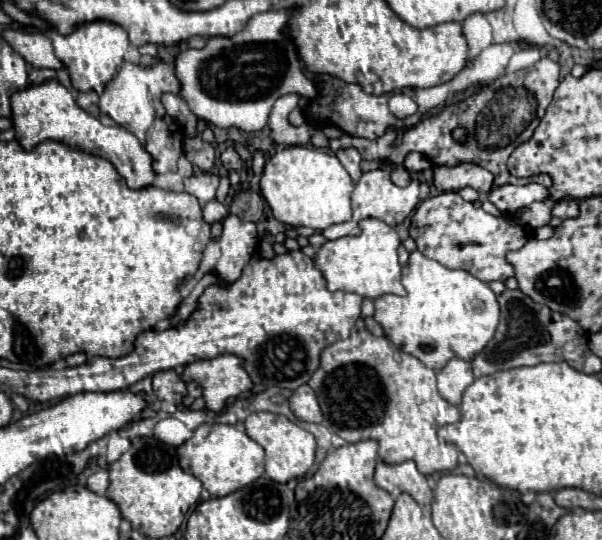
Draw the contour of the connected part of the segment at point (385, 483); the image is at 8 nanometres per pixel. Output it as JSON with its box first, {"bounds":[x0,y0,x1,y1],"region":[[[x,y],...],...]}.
{"bounds":[374,460,434,504],"region":[[[412,460],[402,462],[402,464],[376,464],[376,474],[374,474],[376,484],[390,492],[394,498],[402,492],[410,494],[418,504],[430,504],[434,500],[432,490],[426,482],[426,476],[418,472],[416,464]]]}

